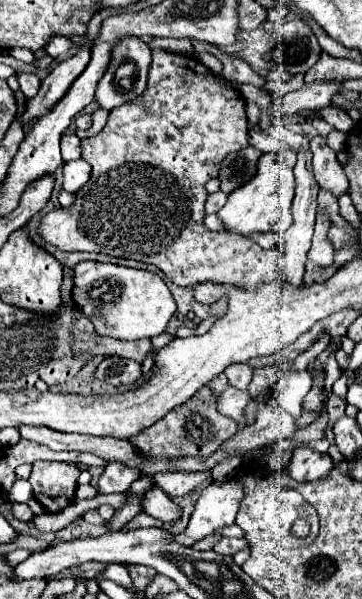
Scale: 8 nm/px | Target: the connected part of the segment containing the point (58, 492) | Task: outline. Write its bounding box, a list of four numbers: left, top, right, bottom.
[29,461,79,513]

